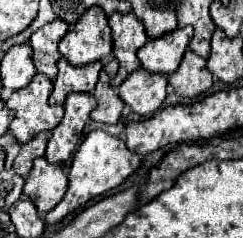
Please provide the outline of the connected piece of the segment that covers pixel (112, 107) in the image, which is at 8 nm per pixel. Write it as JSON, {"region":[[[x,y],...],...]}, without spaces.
{"region":[[[111,60],[109,64],[103,66],[101,74],[99,74],[99,82],[95,86],[95,98],[97,98],[97,108],[91,112],[93,120],[99,122],[107,122],[107,124],[117,124],[121,120],[121,110],[123,110],[123,102],[119,98],[119,94],[115,92],[115,88],[111,88],[109,80],[117,74],[117,60]]]}

